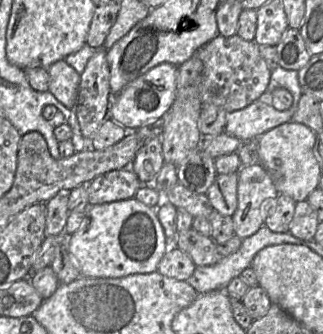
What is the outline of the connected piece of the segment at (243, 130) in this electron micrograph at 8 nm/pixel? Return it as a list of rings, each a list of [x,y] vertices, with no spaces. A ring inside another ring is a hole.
[[[258,99],[241,110],[227,113],[224,131],[241,142],[255,141],[263,133],[292,121],[297,108],[294,103],[299,103],[299,100],[293,100],[288,110],[279,111]]]

